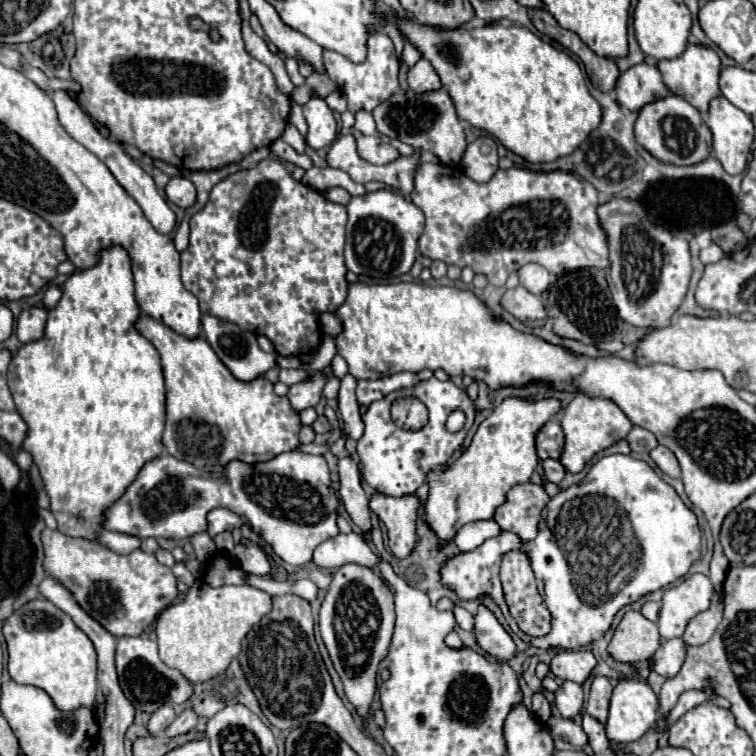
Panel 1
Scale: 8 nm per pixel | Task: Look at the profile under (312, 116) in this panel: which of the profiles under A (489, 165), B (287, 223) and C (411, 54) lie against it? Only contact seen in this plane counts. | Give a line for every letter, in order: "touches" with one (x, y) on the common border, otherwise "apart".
A: apart
B: apart
C: apart

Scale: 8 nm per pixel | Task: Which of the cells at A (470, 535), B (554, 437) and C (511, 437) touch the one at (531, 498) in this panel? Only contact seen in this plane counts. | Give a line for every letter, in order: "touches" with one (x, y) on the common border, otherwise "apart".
A: touches (497, 524)
B: apart
C: touches (505, 496)

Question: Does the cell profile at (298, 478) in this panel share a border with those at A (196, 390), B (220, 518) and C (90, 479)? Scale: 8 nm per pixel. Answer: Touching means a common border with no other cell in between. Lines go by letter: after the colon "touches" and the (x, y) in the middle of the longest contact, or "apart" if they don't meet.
A: touches (260, 461)
B: touches (224, 508)
C: touches (127, 487)

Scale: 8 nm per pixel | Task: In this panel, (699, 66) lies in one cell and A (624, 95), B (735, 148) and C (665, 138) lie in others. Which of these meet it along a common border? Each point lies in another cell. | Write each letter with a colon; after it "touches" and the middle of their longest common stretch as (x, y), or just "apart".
A: touches (661, 78)
B: touches (710, 101)
C: touches (686, 101)

